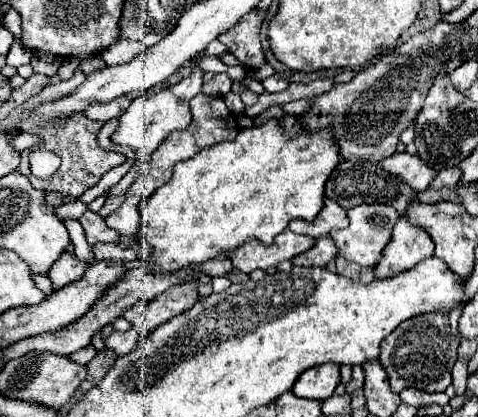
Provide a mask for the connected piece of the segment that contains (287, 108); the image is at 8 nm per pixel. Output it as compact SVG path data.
M295 100L295 102L289 102L283 106L283 112L287 114L303 114L305 110L311 108L311 102L313 100Z

